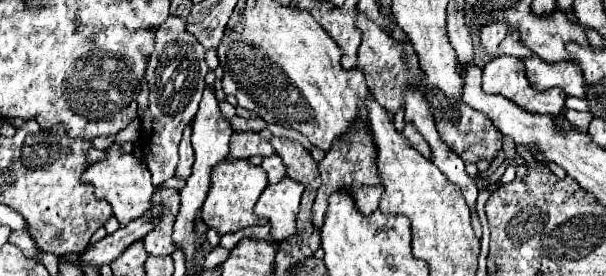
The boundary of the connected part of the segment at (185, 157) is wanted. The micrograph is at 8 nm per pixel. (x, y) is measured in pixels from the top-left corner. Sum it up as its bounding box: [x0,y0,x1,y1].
[174,125,194,179]

